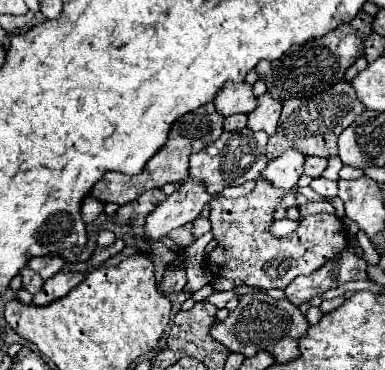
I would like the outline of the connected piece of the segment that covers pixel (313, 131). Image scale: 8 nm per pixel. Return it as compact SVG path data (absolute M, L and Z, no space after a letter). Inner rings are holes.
M340 81L334 87L314 95L312 99L288 99L282 107L280 123L276 135L268 139L266 157L276 159L286 149L304 151L304 155L318 155L318 157L332 157L338 153L336 137L364 111L364 105L358 101L352 85L348 81Z

